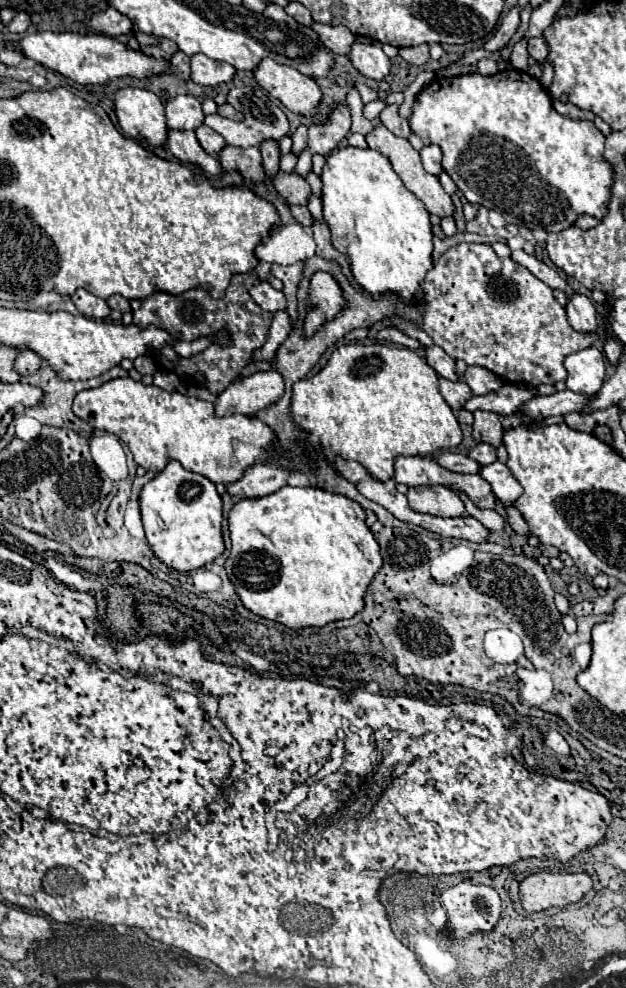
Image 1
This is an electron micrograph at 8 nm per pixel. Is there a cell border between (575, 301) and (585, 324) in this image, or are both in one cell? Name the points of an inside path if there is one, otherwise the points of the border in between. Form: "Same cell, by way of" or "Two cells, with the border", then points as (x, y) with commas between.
Same cell, by way of (583, 314), (584, 323)

